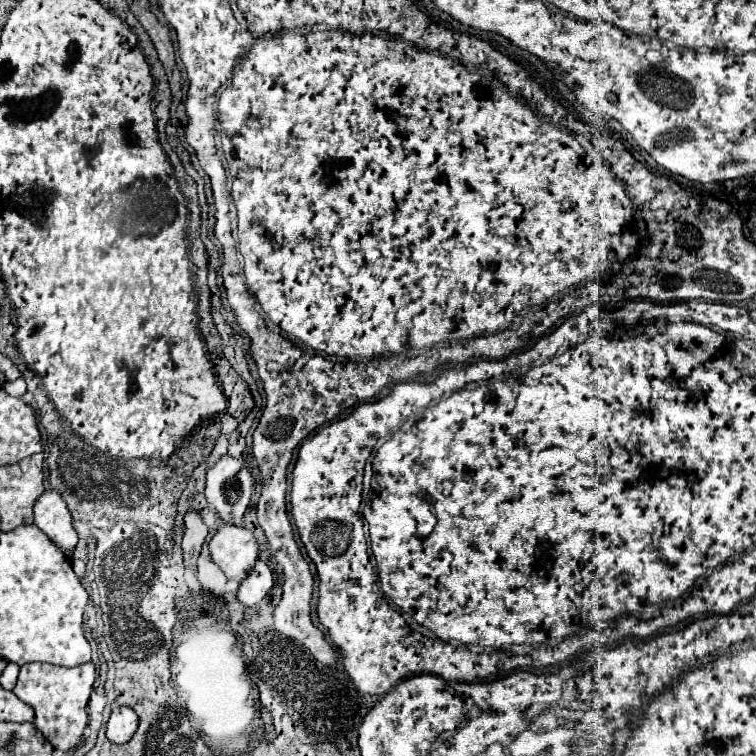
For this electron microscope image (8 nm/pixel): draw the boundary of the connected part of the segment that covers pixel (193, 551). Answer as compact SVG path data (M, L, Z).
M188 513L184 517L184 523L186 523L186 531L184 531L184 539L182 539L184 567L196 571L200 549L206 541L206 535L208 535L208 527L202 523L198 513Z

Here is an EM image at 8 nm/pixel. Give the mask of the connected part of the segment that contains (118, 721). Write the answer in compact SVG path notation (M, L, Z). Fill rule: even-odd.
M118 707L108 719L106 737L112 743L122 745L132 739L136 727L138 727L138 715L132 711L132 707Z

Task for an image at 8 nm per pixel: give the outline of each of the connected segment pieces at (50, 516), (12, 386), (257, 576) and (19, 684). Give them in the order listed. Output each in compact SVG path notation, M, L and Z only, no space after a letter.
M44 491L34 505L34 523L56 543L56 547L72 557L70 551L78 545L78 535L72 527L72 517L58 491Z
M16 379L14 383L6 383L6 385L4 385L4 391L10 393L12 397L22 399L24 393L26 393L26 381L24 381L24 379Z
M256 561L254 569L250 571L250 575L242 581L240 589L238 589L238 599L244 605L256 605L258 601L262 601L268 593L268 589L274 585L274 577L268 569L268 565L264 561Z
M28 663L26 667L20 667L20 675L12 691L24 703L34 707L34 713L36 713L34 725L52 743L52 747L68 751L76 747L82 739L82 731L88 721L86 703L88 703L94 679L96 679L96 671L92 663L82 663L70 669L48 665L48 663Z

